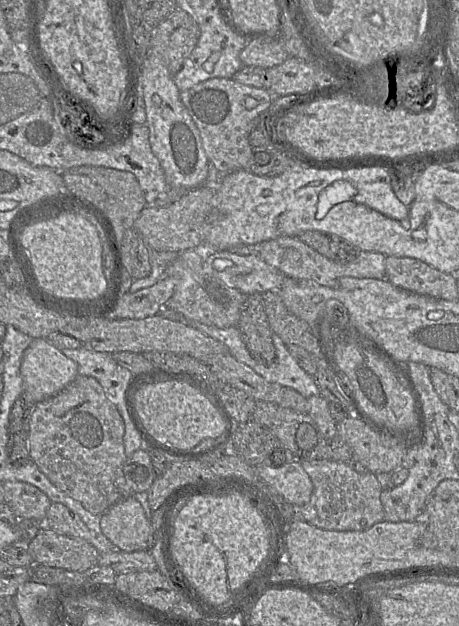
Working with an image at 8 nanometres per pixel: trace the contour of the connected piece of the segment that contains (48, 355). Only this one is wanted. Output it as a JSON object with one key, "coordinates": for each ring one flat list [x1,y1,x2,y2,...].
{"coordinates":[[33,339,23,353,20,375,22,398,36,404,67,387,78,376,78,366,52,344]]}

